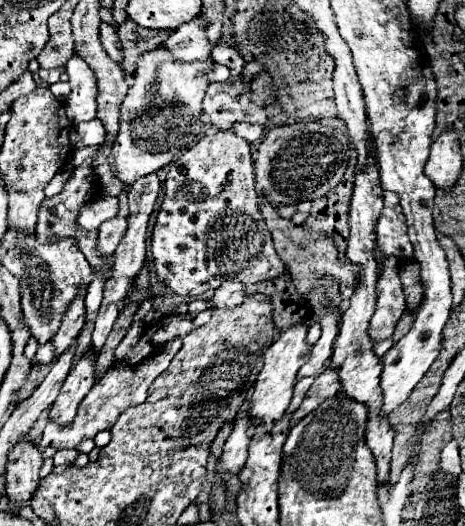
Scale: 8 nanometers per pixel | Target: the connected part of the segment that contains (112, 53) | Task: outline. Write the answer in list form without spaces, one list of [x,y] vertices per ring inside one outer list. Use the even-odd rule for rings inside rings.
[[[101,21],[101,27],[99,27],[99,39],[101,39],[101,45],[103,49],[107,51],[107,55],[115,61],[115,63],[121,63],[123,61],[123,49],[121,49],[121,43],[119,43],[119,37],[117,37],[117,31],[113,25]]]

